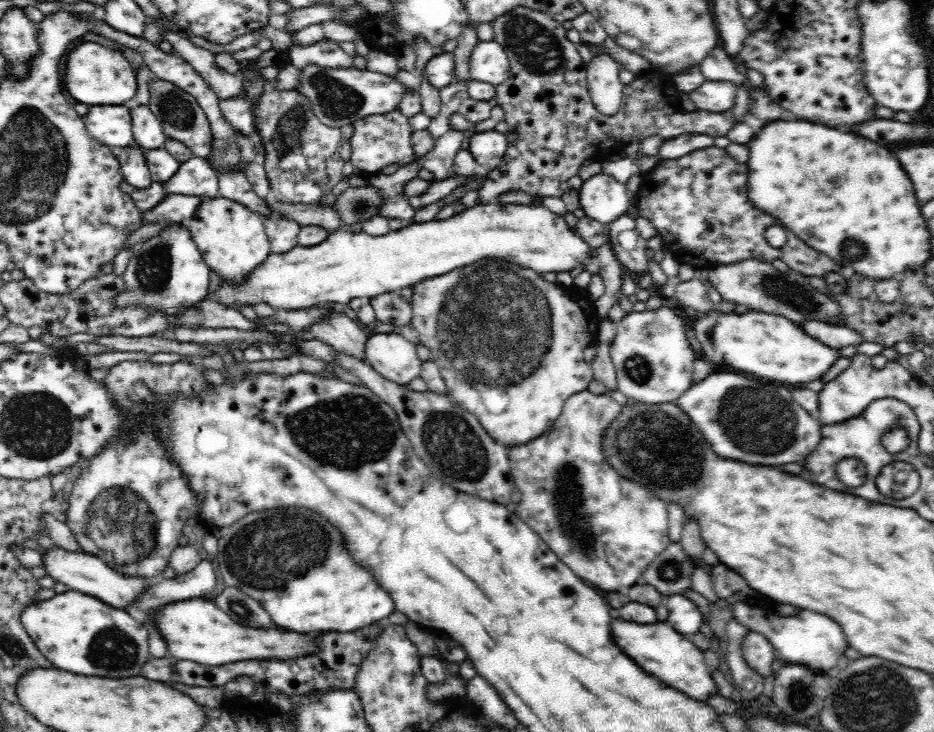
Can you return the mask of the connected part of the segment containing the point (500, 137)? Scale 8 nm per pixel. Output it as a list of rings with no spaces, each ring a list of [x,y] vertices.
[[[496,130],[476,132],[470,136],[468,142],[470,142],[472,156],[482,166],[484,172],[496,170],[504,158],[504,154],[506,154],[506,148],[508,148],[506,134],[500,134]]]

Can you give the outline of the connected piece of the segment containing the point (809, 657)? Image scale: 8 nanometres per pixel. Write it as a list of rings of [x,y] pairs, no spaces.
[[[746,602],[734,604],[734,618],[744,624],[746,628],[750,628],[752,632],[762,634],[766,640],[770,640],[770,644],[776,650],[778,660],[784,660],[786,664],[804,664],[804,666],[814,666],[818,670],[830,672],[830,668],[838,668],[844,648],[844,638],[842,638],[842,628],[832,622],[830,618],[810,612],[810,610],[802,610],[796,612],[794,616],[786,616],[786,618],[770,618],[766,612],[760,612],[758,608],[752,608]]]

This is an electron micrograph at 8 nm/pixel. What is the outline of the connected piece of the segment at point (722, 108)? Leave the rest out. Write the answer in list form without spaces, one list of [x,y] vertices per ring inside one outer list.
[[[704,82],[700,88],[688,92],[690,100],[698,106],[698,110],[712,110],[712,112],[728,112],[734,108],[736,90],[732,82]]]

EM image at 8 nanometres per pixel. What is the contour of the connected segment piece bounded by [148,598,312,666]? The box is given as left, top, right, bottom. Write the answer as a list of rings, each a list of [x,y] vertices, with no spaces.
[[[204,598],[170,602],[170,604],[164,604],[164,608],[152,610],[152,612],[154,614],[148,620],[164,638],[168,654],[178,660],[218,666],[218,664],[230,664],[230,662],[248,660],[248,658],[276,658],[276,656],[292,658],[296,654],[312,652],[312,648],[304,648],[306,640],[302,638],[302,634],[288,632],[284,636],[284,634],[278,634],[276,630],[242,628],[234,624],[216,604],[210,604]]]

